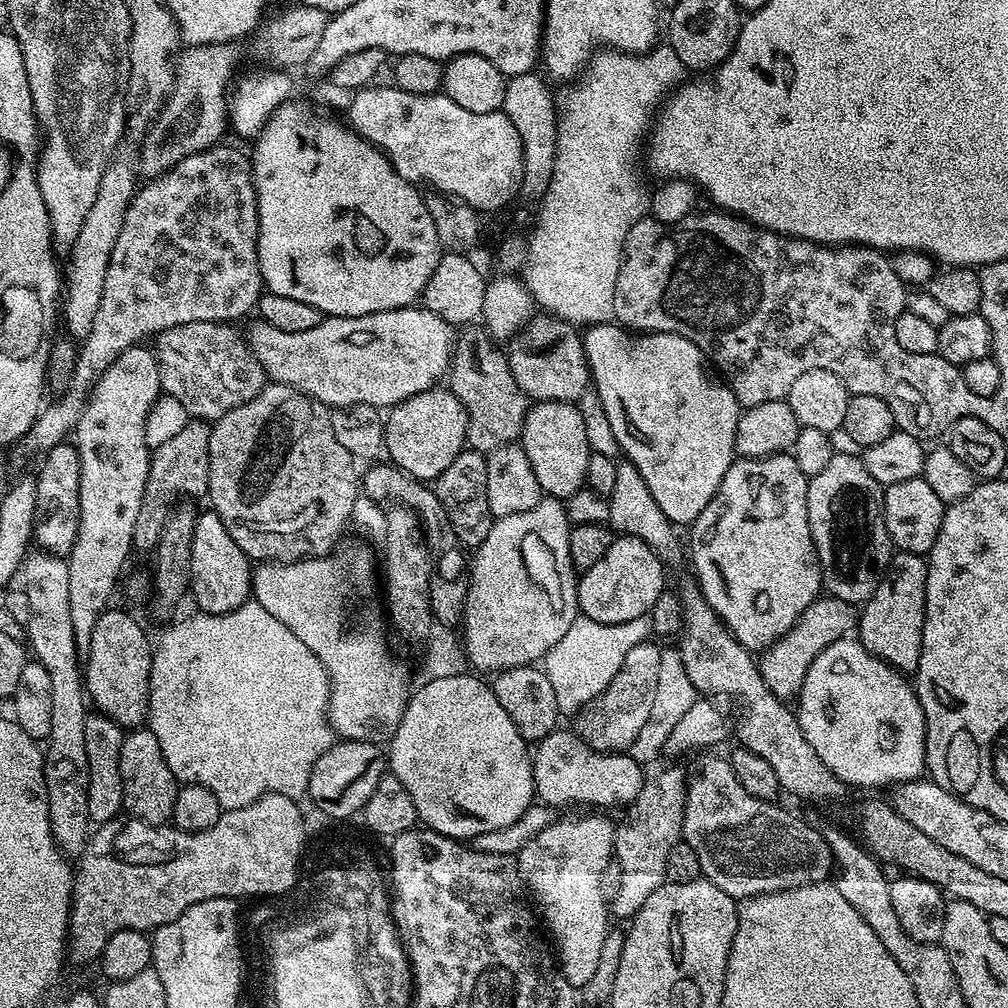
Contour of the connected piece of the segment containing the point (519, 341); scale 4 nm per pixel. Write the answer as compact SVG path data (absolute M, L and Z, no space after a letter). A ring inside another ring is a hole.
M552 314L540 315L525 324L511 341L512 352L507 353L508 369L514 374L514 382L522 386L529 401L576 402L590 386L588 361L584 359L584 343L581 335L566 320Z

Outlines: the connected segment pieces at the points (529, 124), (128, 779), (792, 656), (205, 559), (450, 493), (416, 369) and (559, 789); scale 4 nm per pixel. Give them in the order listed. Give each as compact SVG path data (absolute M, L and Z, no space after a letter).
M512 78L507 81L504 90L504 115L510 118L514 130L520 136L522 149L522 179L518 184L518 192L522 197L543 196L544 189L548 186L548 178L552 173L552 162L556 157L556 121L557 113L552 100L544 88L524 88L525 81Z
M141 726L125 735L120 755L120 769L124 791L123 811L129 812L127 815L133 820L167 825L172 819L178 781L170 766L166 766L162 746L158 746L158 738L152 733L151 728Z
M820 596L816 601L806 608L800 619L796 621L794 627L780 637L761 653L758 660L760 676L763 678L764 685L779 700L790 700L799 693L801 686L804 684L805 674L808 673L808 668L812 664L814 658L821 650L828 648L833 642L843 639L849 632L857 627L858 612L855 605L846 602L844 599L838 599L833 596Z
M211 510L201 511L196 517L193 530L192 576L190 596L196 599L200 612L221 616L238 610L252 596L252 574L254 568L248 555L230 538L222 518Z
M465 450L457 454L454 462L450 462L450 466L446 466L446 470L442 470L442 474L438 474L434 481L434 491L438 502L444 511L443 519L446 521L447 527L456 535L456 540L464 548L475 550L482 546L482 542L486 542L486 534L490 534L494 517L490 510L490 498L486 498L486 462L487 455L475 450Z
M422 306L398 308L395 312L375 312L372 316L329 316L321 319L314 330L302 334L286 334L286 330L274 330L274 326L265 320L253 320L248 336L246 332L246 343L265 373L275 383L288 384L333 409L353 408L356 404L369 404L377 410L391 409L419 392L437 387L445 379L452 363L453 325Z
M553 730L546 738L537 741L531 755L533 793L537 801L548 807L562 808L570 804L586 806L621 806L632 803L641 792L646 776L643 776L641 763L627 753L603 753L590 748L571 731Z

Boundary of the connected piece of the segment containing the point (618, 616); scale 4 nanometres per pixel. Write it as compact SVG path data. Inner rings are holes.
M617 535L612 545L579 577L576 585L576 607L585 620L603 624L621 624L651 613L658 598L666 591L665 562L654 549L636 537Z

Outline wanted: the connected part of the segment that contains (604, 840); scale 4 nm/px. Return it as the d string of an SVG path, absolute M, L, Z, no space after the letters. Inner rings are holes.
M588 816L584 824L573 826L572 836L573 840L569 844L560 844L557 848L547 848L546 845L540 844L541 842L526 845L518 854L518 876L523 883L524 880L528 883L528 888L536 899L535 907L538 912L540 907L540 912L544 915L544 924L556 943L556 956L560 959L560 972L564 975L565 982L580 990L594 975L603 940L610 928L610 908L606 903L606 892L604 896L600 879L604 876L604 867L607 866L608 860L610 864L614 856L614 824L604 816Z

